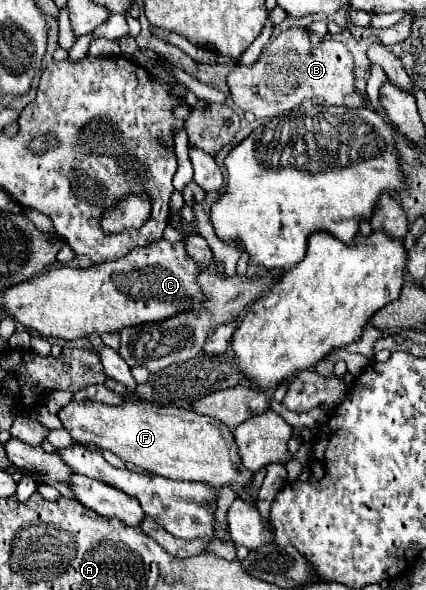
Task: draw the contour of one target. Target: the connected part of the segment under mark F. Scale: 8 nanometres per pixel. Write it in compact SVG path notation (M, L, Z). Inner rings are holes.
M71 401L59 411L59 419L77 441L95 443L101 451L109 449L125 463L133 463L167 479L199 481L213 487L229 485L235 493L249 487L253 479L253 473L241 463L229 427L209 415L163 407L149 401L125 401L123 405Z

